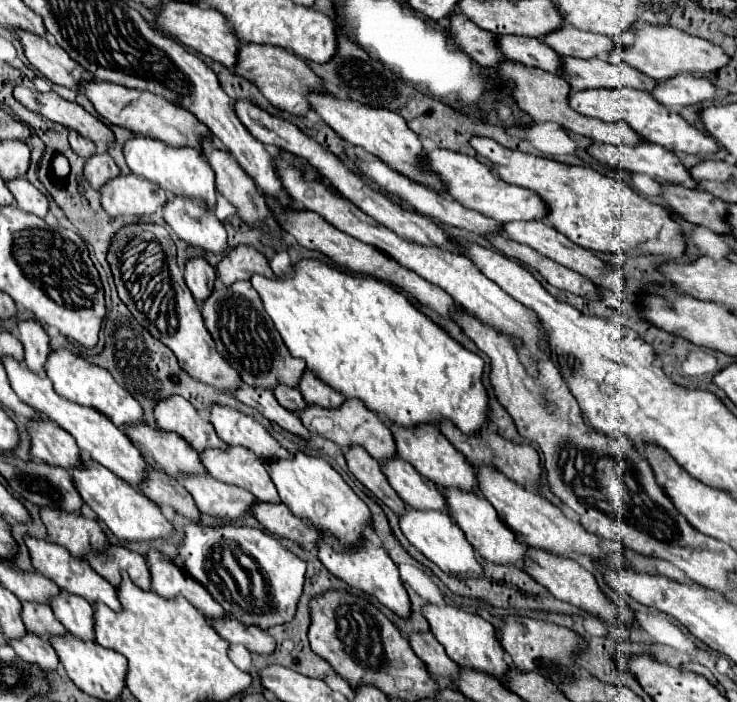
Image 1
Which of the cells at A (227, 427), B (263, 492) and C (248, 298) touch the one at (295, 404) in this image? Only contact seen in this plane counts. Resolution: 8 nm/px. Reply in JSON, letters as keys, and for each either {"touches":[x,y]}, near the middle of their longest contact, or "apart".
{"A":"apart","B":"apart","C":{"touches":[284,384]}}

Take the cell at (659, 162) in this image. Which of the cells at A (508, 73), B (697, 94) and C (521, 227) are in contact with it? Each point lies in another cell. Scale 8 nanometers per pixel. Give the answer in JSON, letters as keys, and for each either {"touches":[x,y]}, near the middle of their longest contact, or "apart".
{"A":{"touches":[616,144]},"B":"apart","C":"apart"}

